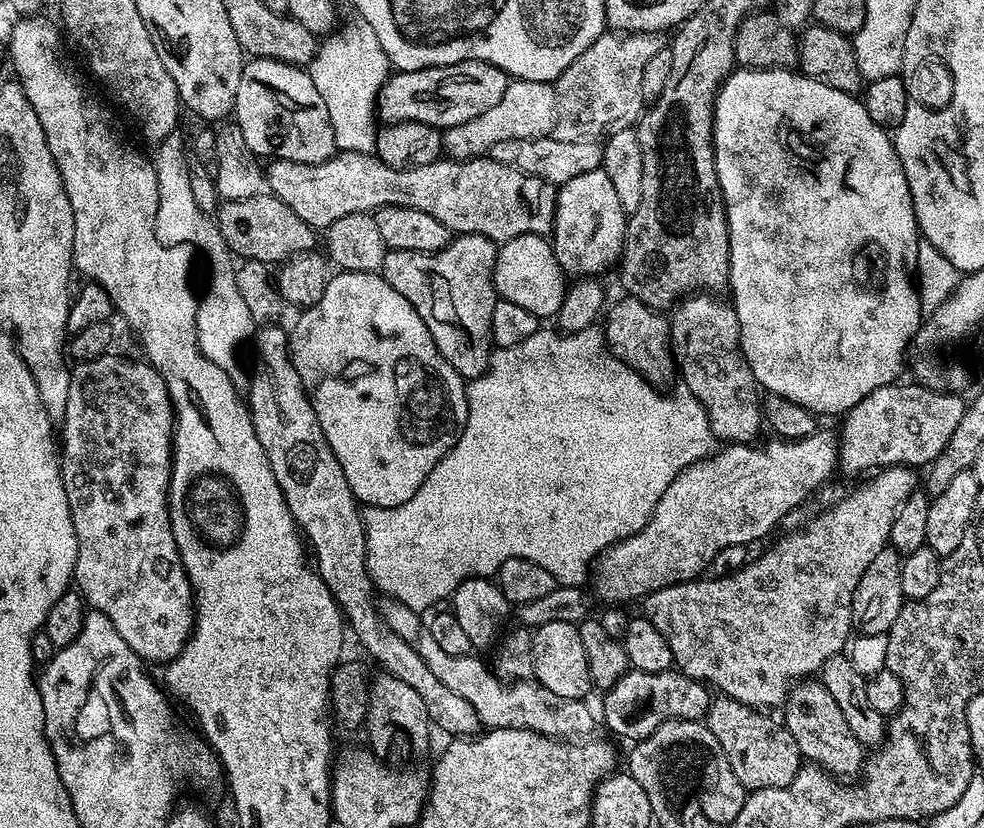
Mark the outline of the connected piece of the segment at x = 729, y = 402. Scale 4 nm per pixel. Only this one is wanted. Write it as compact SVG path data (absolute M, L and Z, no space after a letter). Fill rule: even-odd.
M688 294L671 309L668 332L672 336L672 355L682 380L684 376L683 387L706 410L713 437L720 442L750 444L757 439L755 436L762 429L762 396L740 348L740 327L736 309L727 299L716 299L720 298L712 294Z

